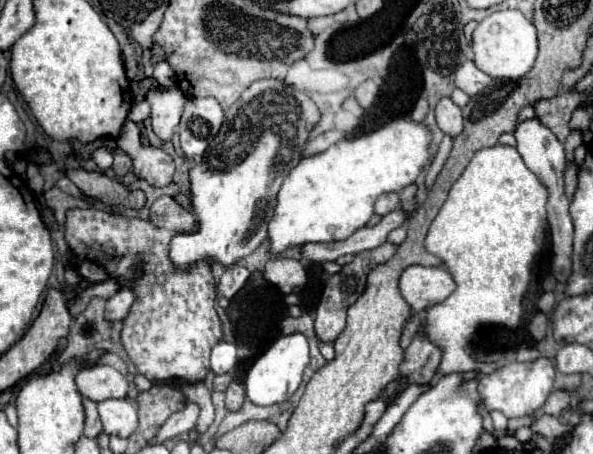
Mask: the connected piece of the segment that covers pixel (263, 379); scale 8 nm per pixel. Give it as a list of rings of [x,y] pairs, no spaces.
[[[291,333],[279,337],[261,357],[257,357],[247,371],[245,377],[245,391],[249,401],[255,405],[275,405],[287,401],[297,387],[301,385],[301,377],[305,367],[309,365],[309,343],[303,333]]]

